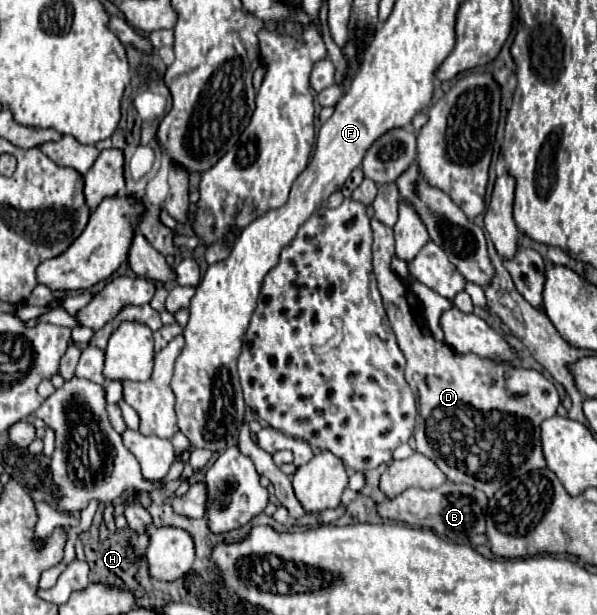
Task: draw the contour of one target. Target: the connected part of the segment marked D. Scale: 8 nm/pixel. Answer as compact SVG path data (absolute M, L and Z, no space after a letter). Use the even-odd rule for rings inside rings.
M374 217L370 225L373 274L399 349L407 359L405 379L417 395L421 419L417 419L415 433L409 441L413 451L435 461L453 483L473 485L487 497L493 497L505 481L533 469L543 469L545 457L541 453L539 425L557 413L561 401L555 385L539 371L497 363L473 353L461 355L443 341L433 339L423 321L423 307L419 307L417 295L391 269L393 229ZM515 393L525 393L525 397L513 399Z

